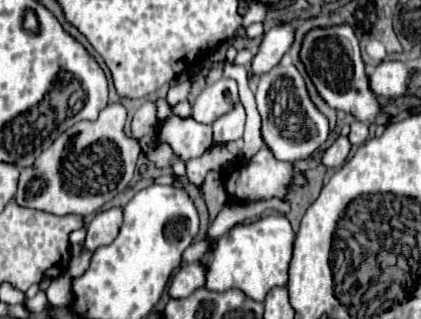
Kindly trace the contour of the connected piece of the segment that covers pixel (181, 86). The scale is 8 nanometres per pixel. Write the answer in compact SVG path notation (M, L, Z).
M188 77L188 79L182 81L182 83L172 85L170 91L168 91L168 103L170 103L170 105L176 105L178 101L186 99L186 93L190 91L190 87L192 87L192 77Z

